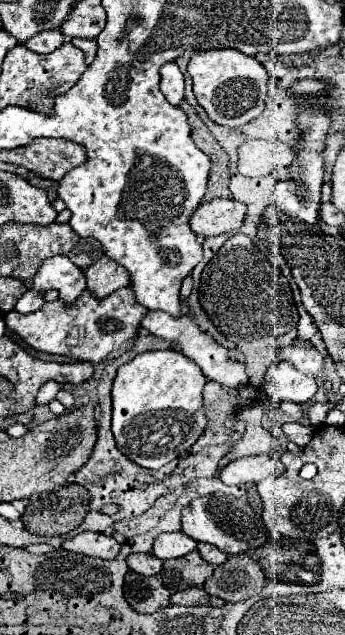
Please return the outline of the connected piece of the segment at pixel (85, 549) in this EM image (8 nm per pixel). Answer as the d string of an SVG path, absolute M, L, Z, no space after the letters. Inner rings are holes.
M81 532L75 538L65 540L63 548L87 556L97 556L103 560L115 560L121 552L119 542L113 536L107 536L103 532Z

